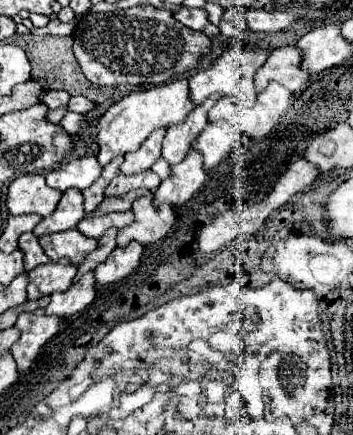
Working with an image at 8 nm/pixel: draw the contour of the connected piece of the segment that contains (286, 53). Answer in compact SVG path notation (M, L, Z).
M283 46L269 54L267 62L255 74L255 88L261 92L271 80L287 86L291 92L307 88L310 75L301 70L301 50L297 46Z

